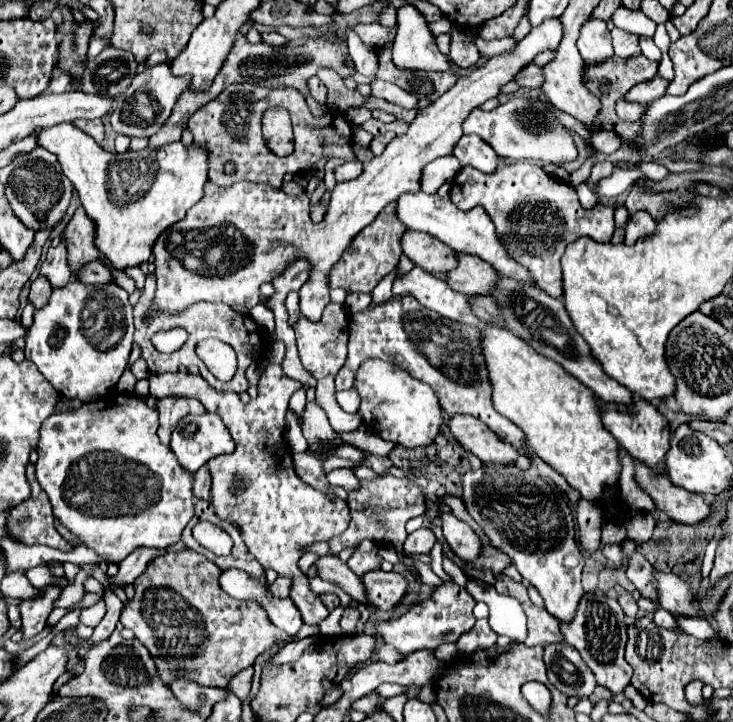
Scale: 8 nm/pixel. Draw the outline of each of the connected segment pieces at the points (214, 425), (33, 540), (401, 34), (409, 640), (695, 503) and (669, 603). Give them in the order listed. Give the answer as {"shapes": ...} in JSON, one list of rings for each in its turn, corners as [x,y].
{"shapes":[[[[188,415],[172,431],[170,449],[184,469],[196,473],[212,457],[232,453],[234,439],[218,415]]],[[[36,477],[28,481],[32,485],[32,497],[24,505],[30,505],[30,507],[24,507],[24,505],[14,507],[8,513],[6,531],[10,531],[10,535],[20,543],[48,545],[60,551],[72,551],[74,547],[56,531],[50,501],[42,491],[42,487],[38,485]]],[[[402,5],[396,11],[396,37],[392,59],[400,69],[420,69],[420,71],[450,71],[460,77],[448,59],[436,47],[434,33],[428,21],[414,5]]],[[[456,583],[440,585],[440,587],[436,587],[436,591],[432,593],[430,599],[422,601],[422,605],[420,603],[412,605],[400,617],[394,617],[388,621],[376,621],[376,631],[384,643],[392,645],[402,655],[408,655],[418,649],[434,651],[440,643],[446,643],[446,641],[454,643],[462,633],[466,633],[474,627],[474,623],[476,623],[476,619],[472,615],[474,605],[476,605],[476,601],[472,599],[472,595],[468,595]]],[[[632,457],[632,465],[634,465],[636,483],[652,497],[656,511],[668,515],[672,521],[678,523],[696,523],[710,515],[710,505],[704,495],[688,493],[686,489],[672,485],[668,477],[660,473],[652,473],[648,465],[636,461],[634,457]]],[[[656,571],[654,573],[654,585],[658,591],[658,603],[662,609],[666,609],[674,615],[704,615],[700,611],[700,607],[690,605],[694,591],[678,575]]]]}

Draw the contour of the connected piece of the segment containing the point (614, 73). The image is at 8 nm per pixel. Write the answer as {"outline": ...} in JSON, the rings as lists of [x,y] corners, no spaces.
{"outline":[[[644,55],[642,57],[628,57],[628,61],[620,59],[620,57],[610,57],[608,61],[602,61],[600,65],[584,65],[584,79],[586,79],[586,87],[592,95],[600,97],[602,107],[600,113],[596,117],[598,127],[600,129],[614,129],[620,125],[620,119],[616,117],[616,99],[620,99],[624,93],[628,93],[628,89],[632,89],[638,83],[644,83],[648,79],[652,79],[656,75],[658,69],[658,61],[650,61]]]}

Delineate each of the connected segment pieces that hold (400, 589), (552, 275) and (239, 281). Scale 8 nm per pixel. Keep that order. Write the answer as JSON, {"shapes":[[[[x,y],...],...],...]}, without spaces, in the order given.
{"shapes":[[[[368,571],[362,575],[362,583],[368,601],[378,609],[392,609],[406,593],[406,579],[396,571]]],[[[500,157],[500,165],[496,167],[494,173],[480,173],[478,169],[462,167],[454,177],[454,187],[450,191],[450,199],[462,211],[474,209],[476,205],[484,207],[486,213],[490,215],[490,219],[494,221],[496,235],[500,237],[500,241],[504,241],[508,255],[514,261],[520,261],[520,265],[526,265],[526,269],[532,273],[532,277],[536,281],[536,285],[540,289],[544,289],[550,297],[556,297],[556,299],[562,297],[560,257],[564,255],[566,245],[570,245],[572,241],[576,241],[580,237],[592,237],[592,239],[604,243],[604,241],[612,239],[612,233],[616,229],[614,207],[596,203],[592,209],[584,209],[578,201],[576,189],[570,183],[556,181],[554,177],[544,173],[538,165],[532,165],[532,163],[510,163],[508,165],[502,157]]],[[[558,19],[544,21],[544,25],[534,27],[522,41],[518,41],[518,47],[512,53],[496,55],[492,57],[484,67],[478,67],[464,75],[462,79],[456,81],[456,85],[438,97],[430,107],[422,109],[420,115],[410,123],[410,129],[392,139],[382,155],[374,155],[372,159],[364,161],[362,175],[338,183],[334,193],[332,193],[332,207],[326,213],[324,221],[314,223],[308,215],[308,201],[306,193],[292,197],[284,193],[282,189],[274,189],[264,183],[250,183],[250,181],[240,181],[232,187],[218,187],[214,183],[204,185],[204,197],[186,213],[182,221],[176,225],[168,227],[158,239],[156,245],[152,247],[154,255],[154,265],[156,265],[156,293],[152,301],[152,311],[156,313],[182,313],[188,309],[188,305],[196,301],[210,301],[210,303],[226,303],[226,305],[244,305],[246,309],[252,309],[260,301],[260,285],[272,281],[278,277],[284,269],[290,267],[294,259],[306,259],[310,263],[310,277],[299,290],[299,306],[302,315],[306,315],[310,321],[318,321],[322,315],[322,309],[330,301],[330,285],[328,285],[328,273],[334,267],[334,263],[340,259],[340,255],[348,249],[356,233],[360,233],[366,225],[374,221],[374,217],[394,201],[400,193],[404,191],[418,191],[420,189],[420,173],[424,165],[434,161],[436,157],[450,155],[456,141],[462,137],[462,121],[468,117],[468,113],[474,107],[480,107],[486,99],[492,99],[498,95],[500,87],[512,81],[512,77],[526,67],[538,53],[542,51],[552,51],[558,47],[562,37],[562,25]]]]}

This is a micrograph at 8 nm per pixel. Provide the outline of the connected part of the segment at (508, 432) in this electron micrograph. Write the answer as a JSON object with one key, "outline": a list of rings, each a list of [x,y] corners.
{"outline":[[[412,295],[396,297],[380,305],[372,305],[366,311],[352,315],[350,319],[350,341],[348,341],[348,359],[346,365],[336,375],[336,389],[350,389],[354,381],[354,373],[360,361],[368,357],[384,359],[404,371],[418,381],[428,383],[438,395],[440,407],[448,413],[468,413],[480,417],[502,441],[514,445],[520,453],[524,445],[524,433],[506,417],[494,411],[490,401],[490,383],[484,369],[482,349],[478,343],[478,329],[470,325],[462,325],[456,321],[448,321],[438,313],[424,309]]]}

